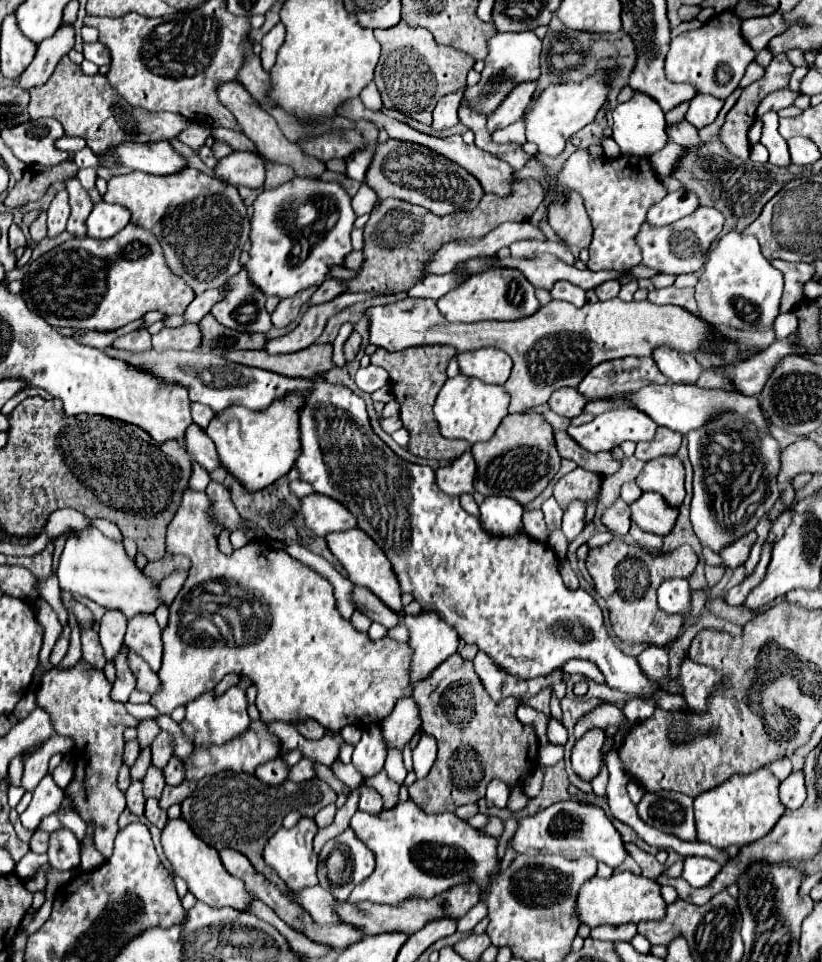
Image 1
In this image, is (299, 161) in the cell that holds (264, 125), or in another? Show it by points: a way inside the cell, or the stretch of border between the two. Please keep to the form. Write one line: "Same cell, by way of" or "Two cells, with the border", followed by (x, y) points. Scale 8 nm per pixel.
Same cell, by way of (277, 148)

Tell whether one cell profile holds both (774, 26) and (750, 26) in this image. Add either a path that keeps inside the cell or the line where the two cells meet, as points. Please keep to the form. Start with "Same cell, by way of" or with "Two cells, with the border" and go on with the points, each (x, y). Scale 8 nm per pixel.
Same cell, by way of (762, 27)

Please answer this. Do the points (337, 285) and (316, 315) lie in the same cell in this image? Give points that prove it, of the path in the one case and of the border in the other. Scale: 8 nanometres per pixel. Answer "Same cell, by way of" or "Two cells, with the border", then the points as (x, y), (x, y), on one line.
Two cells, with the border (311, 305), (326, 304), (328, 301), (334, 300), (337, 296), (340, 296), (341, 294), (347, 292)

